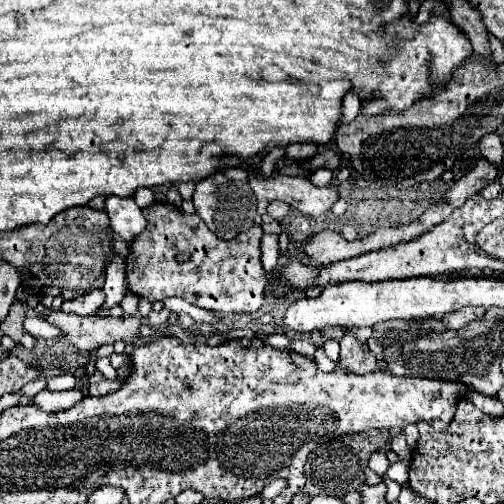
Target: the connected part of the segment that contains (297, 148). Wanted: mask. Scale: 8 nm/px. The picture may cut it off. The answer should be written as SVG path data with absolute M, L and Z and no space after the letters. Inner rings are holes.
M289 144L289 146L285 148L285 154L287 154L289 158L307 160L307 158L315 156L315 154L317 154L317 150L319 150L319 146L317 146L317 144Z

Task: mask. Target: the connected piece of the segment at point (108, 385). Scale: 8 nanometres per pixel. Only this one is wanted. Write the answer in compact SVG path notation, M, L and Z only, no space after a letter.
M103 380L103 382L97 382L97 384L89 384L89 394L91 394L91 396L105 396L105 394L115 392L119 386L121 386L119 380L115 380L115 382Z

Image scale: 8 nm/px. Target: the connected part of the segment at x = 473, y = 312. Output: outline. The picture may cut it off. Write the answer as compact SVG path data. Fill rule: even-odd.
M463 308L463 310L459 310L459 312L453 312L453 314L443 316L443 322L445 322L447 328L461 328L463 324L471 322L473 318L483 316L483 312L485 312L485 310L481 310L481 308Z

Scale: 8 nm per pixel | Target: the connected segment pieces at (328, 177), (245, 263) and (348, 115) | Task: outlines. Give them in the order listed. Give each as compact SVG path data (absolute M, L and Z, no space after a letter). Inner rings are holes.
M319 168L311 174L309 177L310 182L315 186L327 186L330 184L333 178L333 172L331 170L325 170L325 168Z
M155 202L143 210L147 218L147 228L131 242L129 254L125 258L125 276L129 290L137 296L149 298L151 302L163 300L167 296L179 296L199 308L215 310L215 312L235 312L235 314L253 314L263 304L263 292L267 284L267 274L261 266L261 238L263 230L259 224L251 226L247 232L239 234L235 240L219 240L197 214L183 214L175 210L171 204ZM189 254L191 258L183 264L177 262L175 256Z
M349 90L345 96L343 96L343 118L341 122L351 122L357 114L359 114L359 106L361 106L361 100L359 96L355 94L355 90Z

